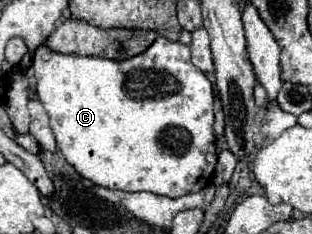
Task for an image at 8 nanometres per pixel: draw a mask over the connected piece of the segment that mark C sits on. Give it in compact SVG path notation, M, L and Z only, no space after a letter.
M156 38L154 44L142 54L120 62L60 54L48 46L40 46L32 58L32 72L38 80L36 90L50 116L58 150L80 176L110 190L146 190L170 198L198 192L210 184L216 166L212 128L214 92L206 74L190 62L188 46Z

